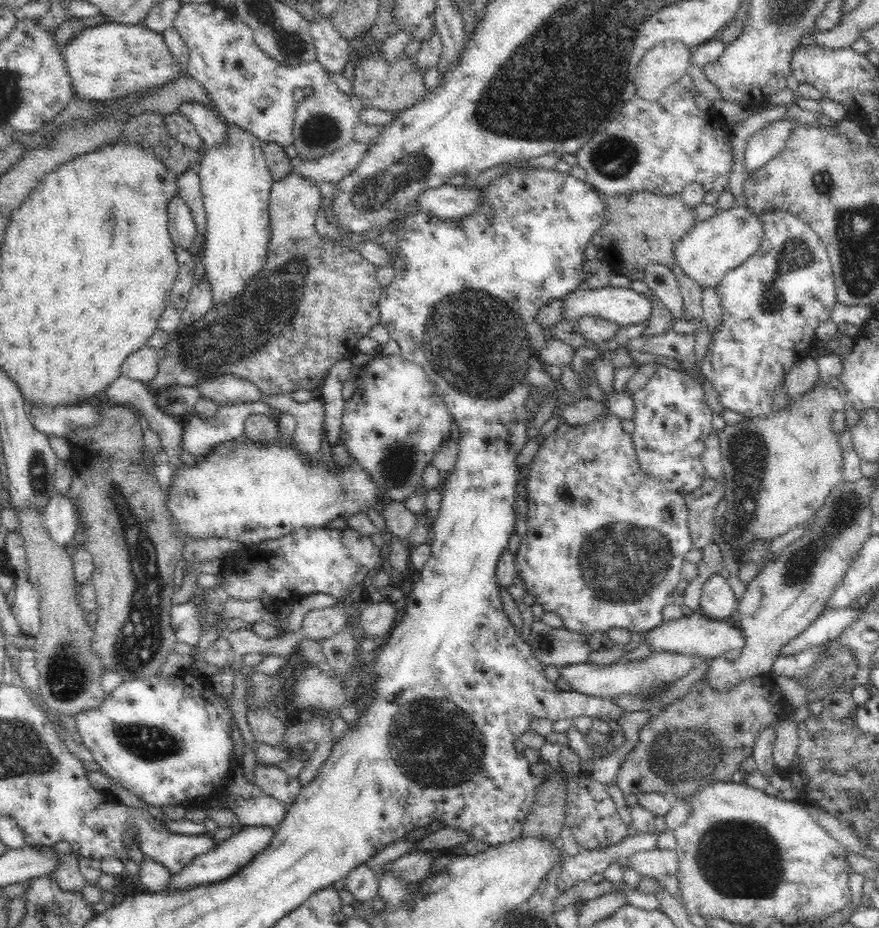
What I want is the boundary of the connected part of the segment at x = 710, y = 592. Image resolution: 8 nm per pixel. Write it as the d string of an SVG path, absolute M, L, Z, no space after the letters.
M714 574L704 582L698 610L704 617L718 621L730 620L737 611L736 598L727 580Z

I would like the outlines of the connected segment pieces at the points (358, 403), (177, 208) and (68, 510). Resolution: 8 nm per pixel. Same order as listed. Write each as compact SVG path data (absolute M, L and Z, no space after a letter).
M400 352L370 360L362 376L364 380L359 383L356 398L353 402L345 402L339 436L355 461L387 494L386 498L404 502L416 492L418 482L422 482L424 468L440 450L440 444L450 436L454 422L444 401L435 393L434 382L426 371L416 363L405 361Z
M176 195L167 204L168 229L175 247L189 250L197 237L196 221L187 202Z
M56 490L48 504L42 508L41 515L50 538L60 546L73 540L78 528L77 515L70 499Z

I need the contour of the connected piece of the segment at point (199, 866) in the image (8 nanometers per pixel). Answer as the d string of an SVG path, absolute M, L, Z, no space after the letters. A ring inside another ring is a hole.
M252 826L242 827L238 832L218 842L217 845L206 854L196 858L192 864L186 866L177 875L171 875L170 882L166 889L176 890L179 888L188 888L196 884L212 884L212 882L222 882L236 874L240 868L252 861L262 850L272 842L276 826Z

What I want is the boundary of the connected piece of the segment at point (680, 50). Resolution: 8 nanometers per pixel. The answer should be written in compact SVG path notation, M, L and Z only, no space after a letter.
M666 41L647 50L637 66L635 96L646 102L664 97L665 90L684 76L691 62L691 48L680 41Z

